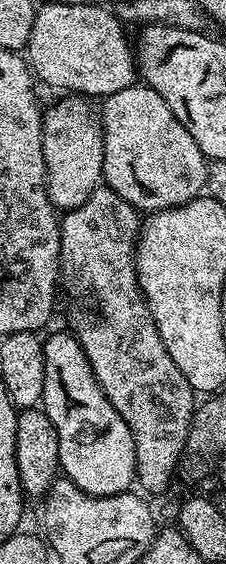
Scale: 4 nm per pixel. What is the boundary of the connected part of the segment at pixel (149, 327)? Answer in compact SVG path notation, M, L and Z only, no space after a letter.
M100 185L87 198L85 205L75 207L62 216L59 224L59 266L62 286L67 286L68 297L76 303L71 311L73 334L81 349L85 349L85 357L89 357L89 365L105 397L109 397L109 405L121 413L121 421L125 421L125 425L129 425L129 433L133 433L135 478L138 486L143 486L142 490L151 496L161 494L180 470L192 415L197 408L197 393L189 381L185 381L185 373L177 369L173 357L169 357L169 349L165 349L165 341L161 341L157 333L153 313L143 296L135 268L135 244L139 241L140 226L140 212L129 205L129 201L113 193L110 187Z

